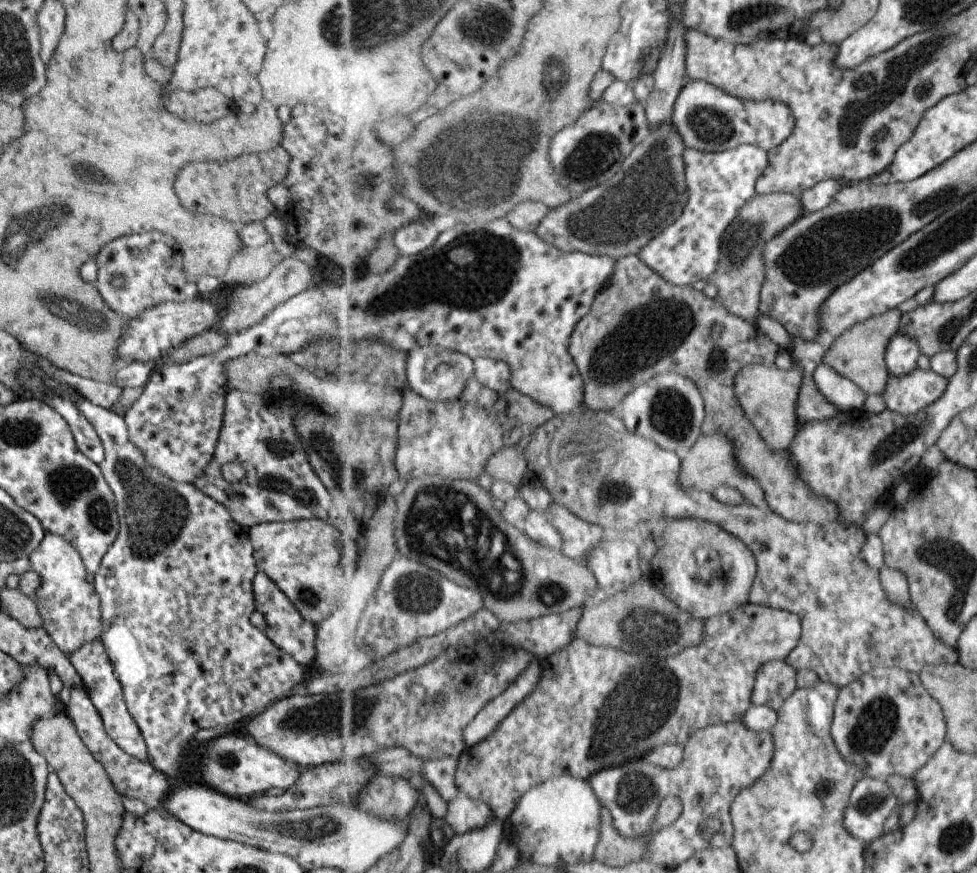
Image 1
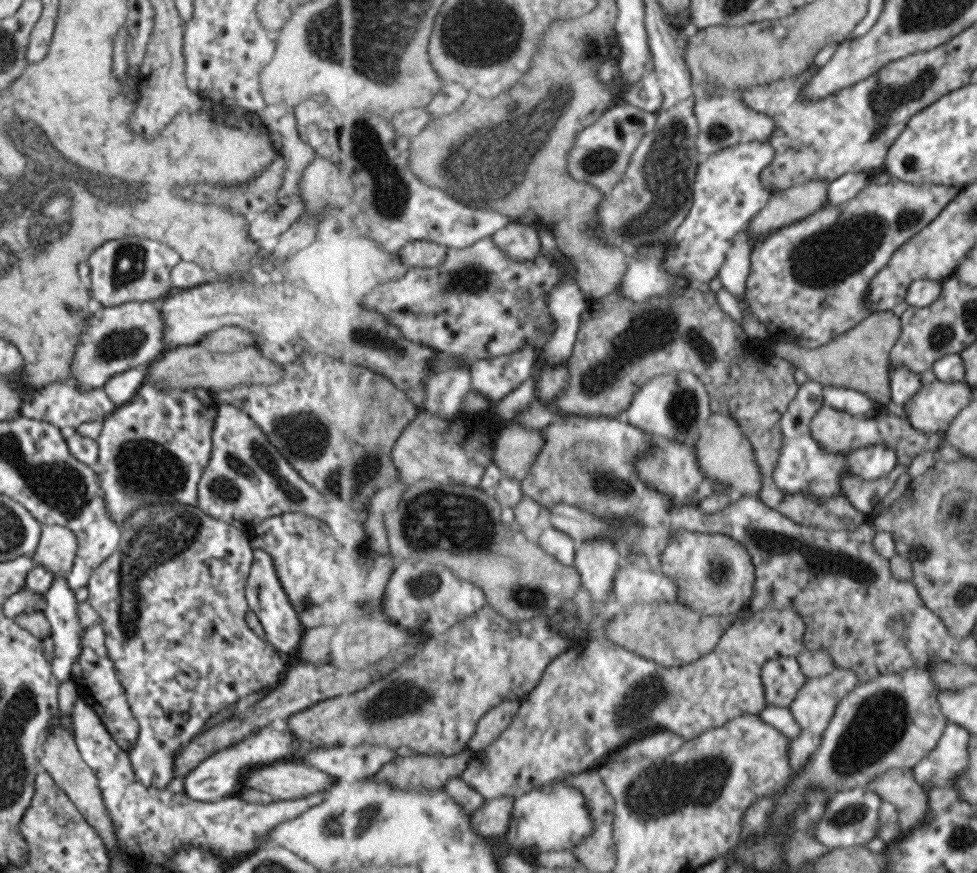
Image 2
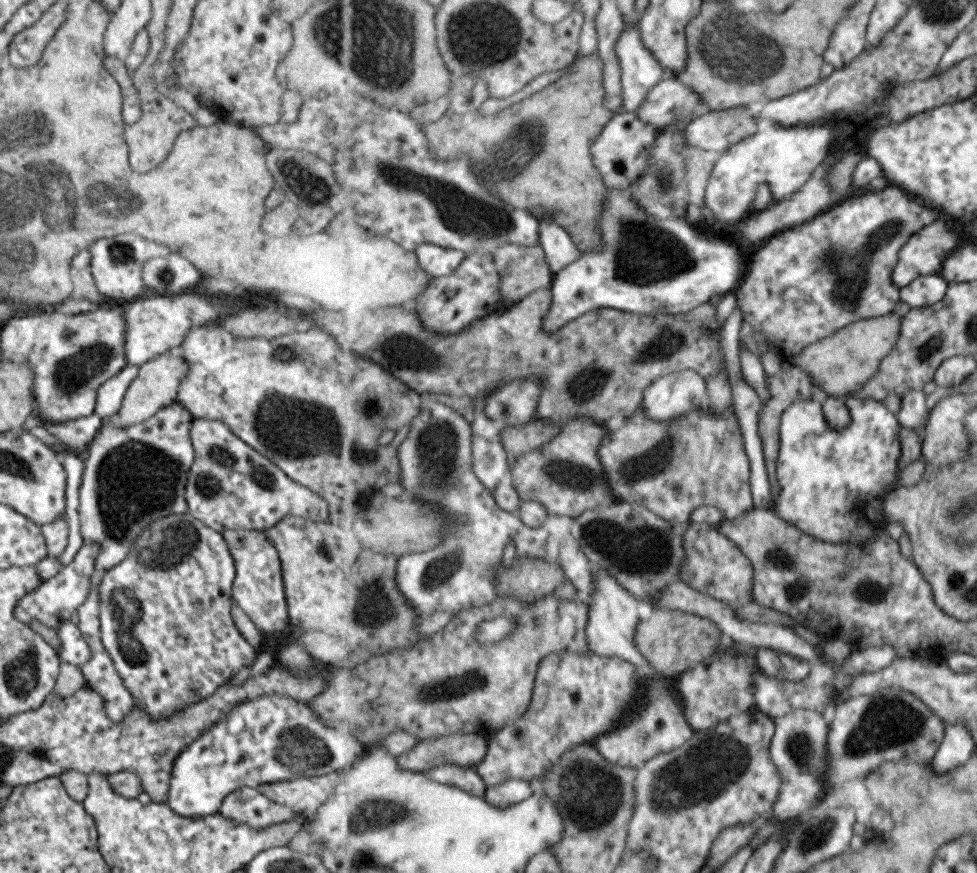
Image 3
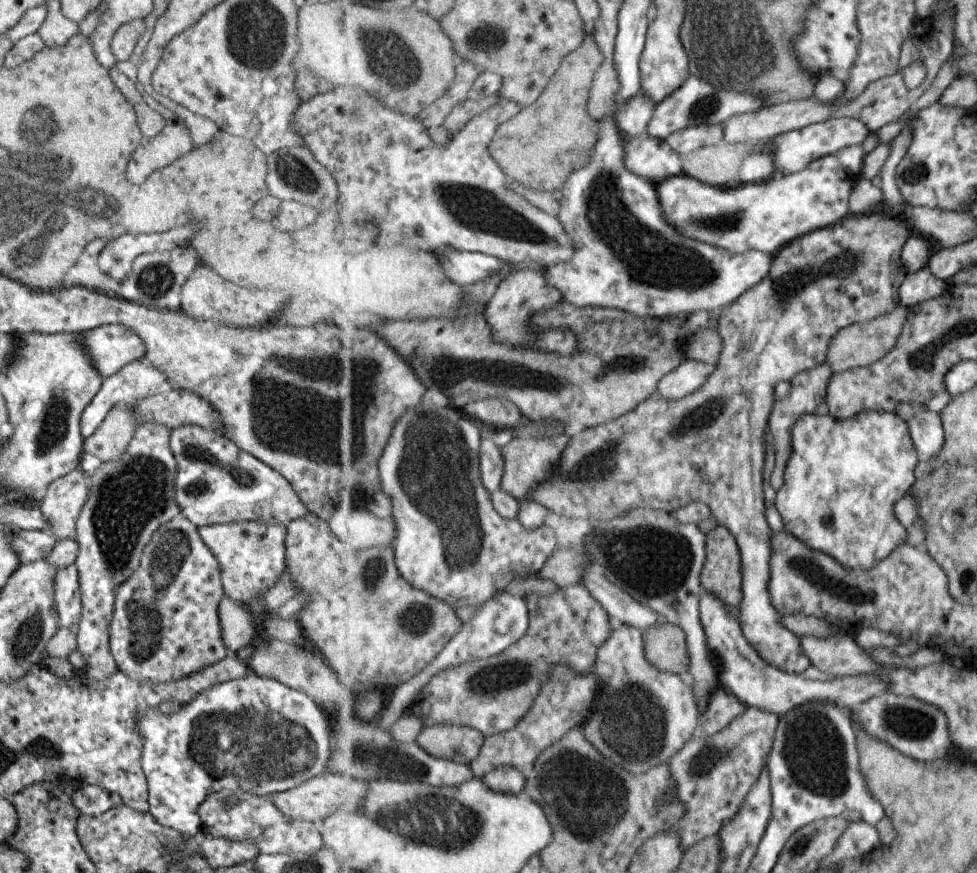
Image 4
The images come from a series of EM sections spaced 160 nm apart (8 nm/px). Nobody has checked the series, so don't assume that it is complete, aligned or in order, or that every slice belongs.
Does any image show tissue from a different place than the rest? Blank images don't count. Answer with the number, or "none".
none

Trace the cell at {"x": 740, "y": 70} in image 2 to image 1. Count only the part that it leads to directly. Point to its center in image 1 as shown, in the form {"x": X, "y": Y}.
{"x": 835, "y": 27}

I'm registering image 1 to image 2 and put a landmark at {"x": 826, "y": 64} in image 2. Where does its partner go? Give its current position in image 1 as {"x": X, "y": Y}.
{"x": 826, "y": 64}

